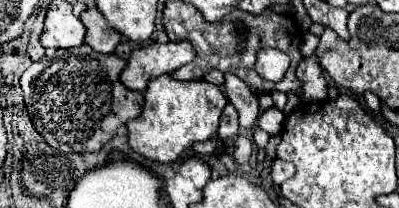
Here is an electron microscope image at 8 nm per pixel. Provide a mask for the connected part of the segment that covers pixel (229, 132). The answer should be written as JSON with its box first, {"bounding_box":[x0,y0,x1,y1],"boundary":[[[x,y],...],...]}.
{"bounding_box":[219,104,239,140],"boundary":[[[227,104],[221,116],[221,126],[219,126],[219,138],[221,140],[231,140],[237,136],[239,130],[239,120],[237,120],[237,110],[233,104]]]}

